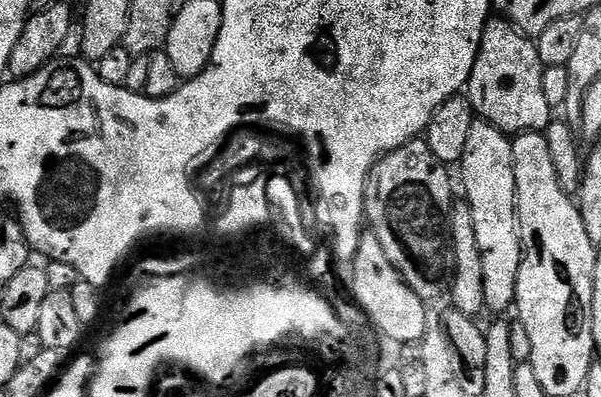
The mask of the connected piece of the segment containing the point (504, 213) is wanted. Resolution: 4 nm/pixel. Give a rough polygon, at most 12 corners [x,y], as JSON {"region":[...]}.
{"region":[[472,125],[458,170],[484,304],[513,309],[520,261],[509,135]]}

